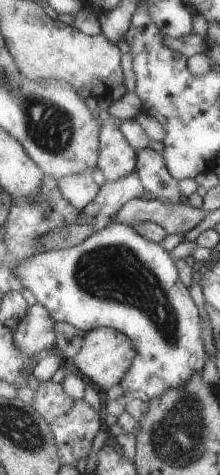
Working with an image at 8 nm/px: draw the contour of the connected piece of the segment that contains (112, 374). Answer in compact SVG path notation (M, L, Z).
M98 327L85 333L81 348L71 359L71 364L75 366L75 370L78 370L84 379L93 382L95 387L98 386L101 390L107 391L122 380L135 353L136 349L133 348L131 341L124 334L109 327Z

